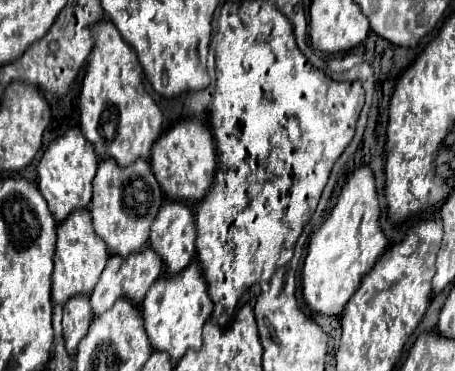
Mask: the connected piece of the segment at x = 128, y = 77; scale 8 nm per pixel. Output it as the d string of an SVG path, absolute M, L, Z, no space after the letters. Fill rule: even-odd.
M110 20L96 22L90 28L94 48L86 62L80 88L80 130L98 150L100 158L112 158L118 166L128 166L134 158L148 158L154 140L162 132L162 112L144 90L142 68L134 58L134 50L120 38Z

